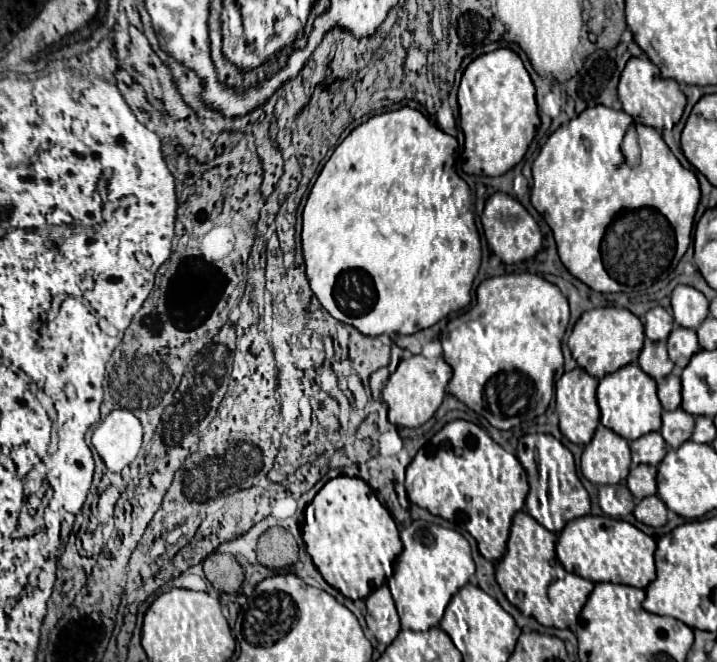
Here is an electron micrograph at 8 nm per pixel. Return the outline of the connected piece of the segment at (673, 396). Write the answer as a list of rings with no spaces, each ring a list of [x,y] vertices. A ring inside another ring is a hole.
[[[669,374],[657,384],[657,394],[663,410],[677,410],[681,406],[681,380],[677,374]]]

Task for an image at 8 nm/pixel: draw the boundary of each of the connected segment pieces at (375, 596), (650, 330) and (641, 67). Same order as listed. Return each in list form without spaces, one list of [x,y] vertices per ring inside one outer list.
[[[387,584],[379,586],[365,602],[367,628],[371,630],[371,634],[379,642],[391,644],[395,640],[395,636],[399,634],[401,624],[399,624],[399,618],[397,618],[397,610],[395,610],[395,602],[391,598],[389,586]]]
[[[657,306],[645,314],[645,336],[653,342],[667,340],[667,336],[673,330],[673,324],[673,316],[661,306]]]
[[[631,58],[627,62],[619,80],[619,100],[629,116],[645,126],[653,126],[657,132],[671,130],[685,108],[685,96],[681,94],[679,84],[675,80],[665,80],[659,68],[645,58]]]

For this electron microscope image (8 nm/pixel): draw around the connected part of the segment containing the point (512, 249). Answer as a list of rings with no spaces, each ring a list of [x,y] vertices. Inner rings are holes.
[[[497,192],[493,194],[487,204],[485,210],[481,214],[481,224],[483,224],[483,232],[485,238],[489,242],[489,248],[495,252],[495,256],[499,260],[503,260],[505,264],[515,264],[519,260],[527,260],[531,256],[535,256],[541,248],[541,230],[537,226],[537,222],[533,220],[533,216],[509,194]]]

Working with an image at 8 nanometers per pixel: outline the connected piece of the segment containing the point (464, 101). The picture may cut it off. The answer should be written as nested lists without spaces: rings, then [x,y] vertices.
[[[499,48],[467,66],[459,84],[459,126],[465,134],[461,166],[465,174],[501,176],[523,160],[539,128],[539,116],[535,86],[513,50]]]

